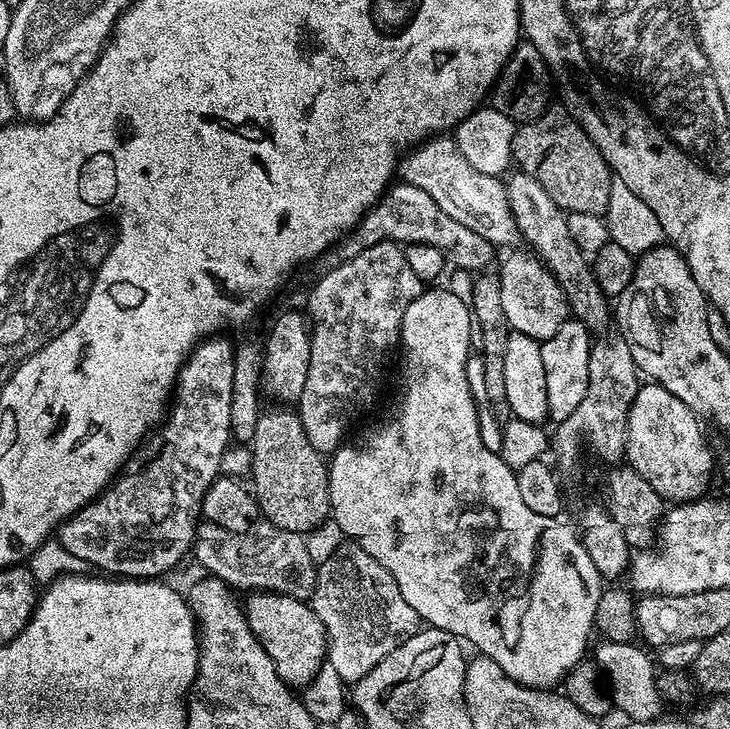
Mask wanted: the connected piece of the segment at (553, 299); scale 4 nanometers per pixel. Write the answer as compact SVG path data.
M531 251L512 252L498 268L501 282L502 310L508 319L511 331L521 332L541 342L548 340L565 320L569 319L569 309L563 291L547 266Z

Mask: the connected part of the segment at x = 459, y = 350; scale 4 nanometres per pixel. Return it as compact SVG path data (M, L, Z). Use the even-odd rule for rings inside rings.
M443 287L436 288L433 292L428 290L421 291L420 297L414 302L410 302L410 306L404 315L404 321L400 327L400 342L398 345L399 351L404 351L404 397L400 400L400 409L396 412L396 417L389 424L381 426L377 432L372 432L357 448L348 448L349 446L341 446L331 453L330 463L328 464L328 489L330 490L330 502L332 503L331 519L336 519L336 524L345 532L349 541L355 542L362 550L366 550L366 554L370 554L370 558L374 558L374 562L378 562L382 566L386 566L386 570L390 570L390 574L394 578L394 582L398 582L398 590L402 590L402 598L406 598L406 602L410 602L410 606L414 606L414 610L420 615L421 621L425 625L433 628L441 628L446 630L450 635L469 640L476 647L475 651L481 656L489 656L494 662L498 662L498 666L510 678L514 678L514 682L525 684L528 688L547 688L555 689L565 679L568 673L575 670L585 659L584 651L588 648L588 635L593 635L594 625L596 622L596 611L598 610L598 598L602 591L602 579L598 570L595 569L594 563L590 560L590 554L581 544L581 537L578 535L577 529L572 529L570 525L563 524L563 519L555 516L547 516L546 514L537 514L535 510L530 510L530 506L526 506L526 502L522 502L522 494L518 491L518 478L516 472L510 466L506 466L506 462L500 456L500 453L491 453L486 450L482 444L482 437L479 434L478 416L476 414L476 404L472 401L471 392L467 386L466 380L466 362L470 353L468 347L468 339L473 339L474 336L474 319L470 311L469 303L458 298L458 294L445 290Z

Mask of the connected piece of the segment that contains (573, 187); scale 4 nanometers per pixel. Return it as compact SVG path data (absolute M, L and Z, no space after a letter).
M545 110L541 116L515 129L511 159L519 171L533 176L565 213L603 217L608 211L614 173L580 121L567 111L552 111Z

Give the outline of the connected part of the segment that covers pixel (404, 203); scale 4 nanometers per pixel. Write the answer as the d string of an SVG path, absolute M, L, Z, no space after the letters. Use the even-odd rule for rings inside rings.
M403 182L393 183L375 207L368 209L356 227L345 235L339 245L339 259L354 258L362 254L362 250L380 244L383 240L391 240L404 246L437 248L453 269L462 272L480 274L493 267L493 244L486 242L486 238L479 234L474 234L474 230L462 226L462 222L454 222L454 218L450 218L450 214L443 212L438 207L438 202L434 202L434 198L426 194L426 190L418 190L418 186L410 186Z

